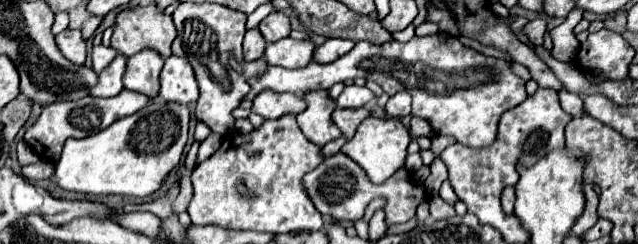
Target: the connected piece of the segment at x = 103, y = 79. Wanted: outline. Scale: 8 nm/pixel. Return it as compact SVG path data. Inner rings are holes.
M116 55L114 61L98 73L98 83L92 87L90 95L94 97L114 97L122 91L122 77L124 77L124 67L126 67L126 57Z

